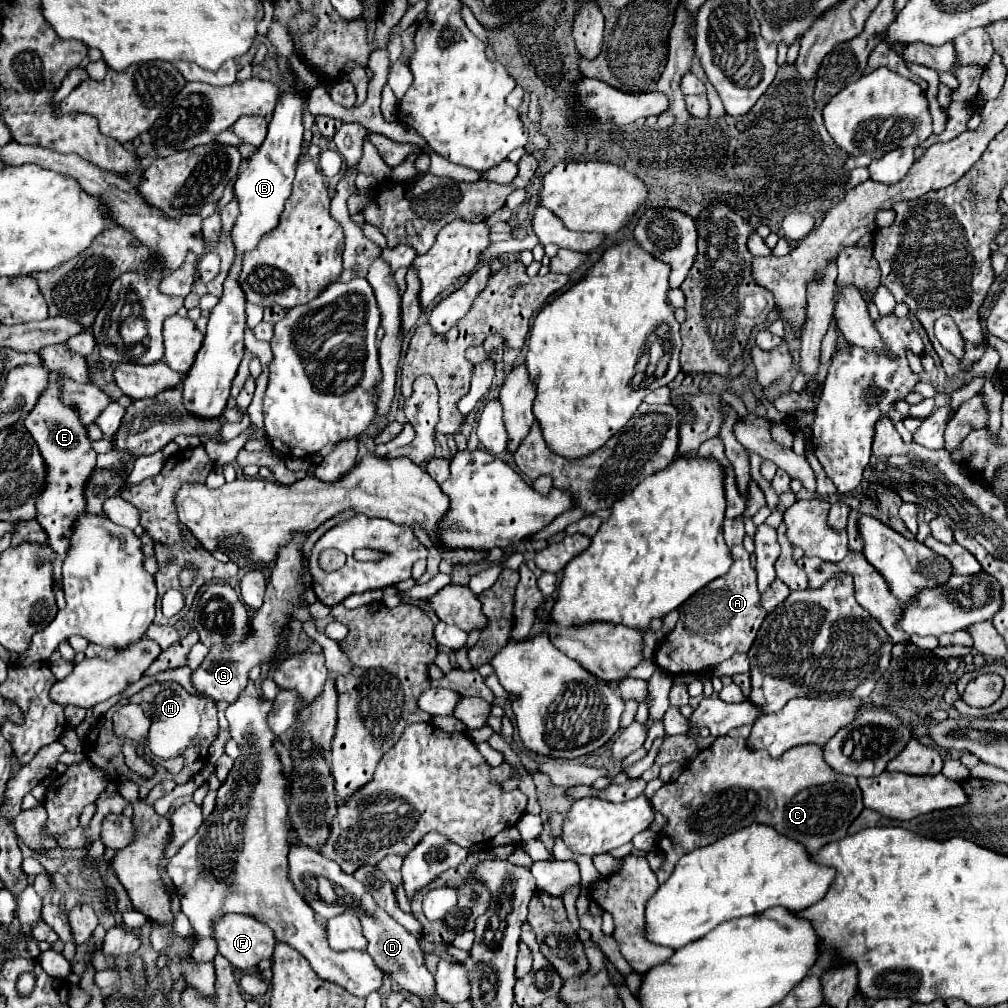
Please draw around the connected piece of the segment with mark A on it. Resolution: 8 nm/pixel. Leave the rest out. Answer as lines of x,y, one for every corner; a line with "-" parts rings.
724,519
722,535
732,551
732,567
726,575
714,579
700,591
696,591
678,611
680,621
676,629
664,639
656,651
656,663
660,669
672,675
696,675
706,669
714,669
734,653
748,653
756,633
768,615
760,607
760,595
756,589
756,571
750,567
748,551
742,545
744,523
742,519

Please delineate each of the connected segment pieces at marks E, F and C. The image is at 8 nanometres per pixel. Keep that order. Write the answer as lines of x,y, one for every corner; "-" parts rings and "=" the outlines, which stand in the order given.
50,381
48,389
42,393
36,407
24,419
24,425
38,443
40,455
48,467
46,489
38,493
36,519
48,535
48,545
54,549
54,553
58,553
58,557
64,559
70,549
70,535
74,523
80,515
86,513
84,489
86,489
86,479
90,479
90,475
96,469
96,453
90,447
86,427
80,423
74,407
62,405
56,381
=
230,913
214,921
214,941
218,953
242,971
256,967
262,959
270,959
276,945
270,927
242,913
=
728,735
718,737
710,749
700,751
698,757
692,759
684,767
684,771
680,773
680,777
676,781
668,781
656,791
656,795
652,797
650,803
668,821
664,825
664,829
658,833
658,847
664,855
662,867
656,871
660,883
664,883
670,877
676,861
684,853
710,845
710,843
722,839
724,835
730,835
742,827
748,827
750,823
770,825
776,831
780,831
782,835
802,843
804,849
814,855
826,843
846,837
850,823
864,809
862,791
860,791
856,779
838,775
834,769
830,769
822,757
822,747
798,745
794,749
786,751
780,759
772,759
768,755
768,751
750,751
746,747
744,739
734,739

